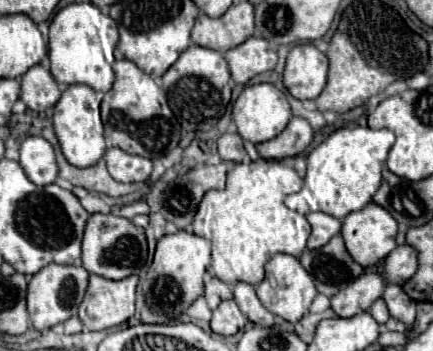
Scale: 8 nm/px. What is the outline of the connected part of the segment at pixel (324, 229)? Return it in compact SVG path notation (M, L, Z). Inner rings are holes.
M311 212L311 214L307 214L307 220L313 228L309 242L307 242L307 248L311 248L311 250L325 246L341 230L341 220L333 218L329 214L323 214L323 212Z

